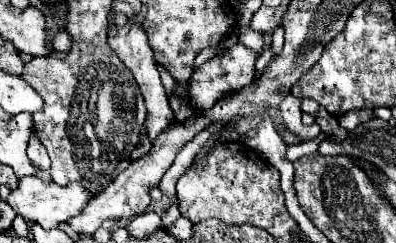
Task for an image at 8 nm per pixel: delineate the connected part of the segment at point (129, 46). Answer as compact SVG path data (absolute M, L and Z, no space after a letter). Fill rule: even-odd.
M114 22L110 24L110 32L108 32L108 44L110 48L114 50L114 54L122 60L122 64L132 72L138 88L140 88L140 94L144 98L144 104L146 104L146 122L144 122L144 130L150 138L150 142L154 142L158 138L158 134L162 134L170 124L176 122L174 114L172 114L172 108L168 104L168 96L164 92L164 86L160 82L160 74L158 74L158 68L156 68L156 58L154 58L154 52L150 50L150 44L148 44L148 38L146 38L146 32L142 30L140 24L132 24L128 22L126 26L122 28L116 28Z

